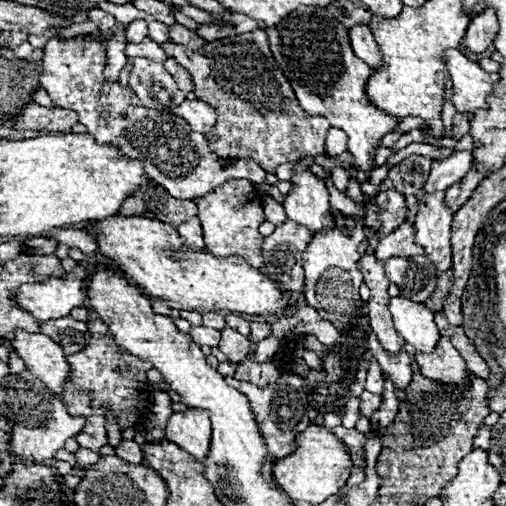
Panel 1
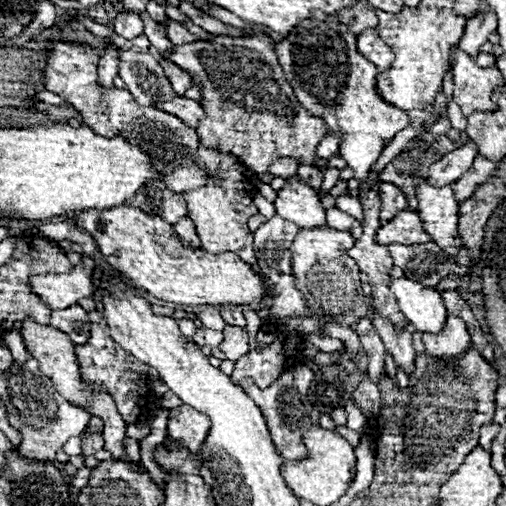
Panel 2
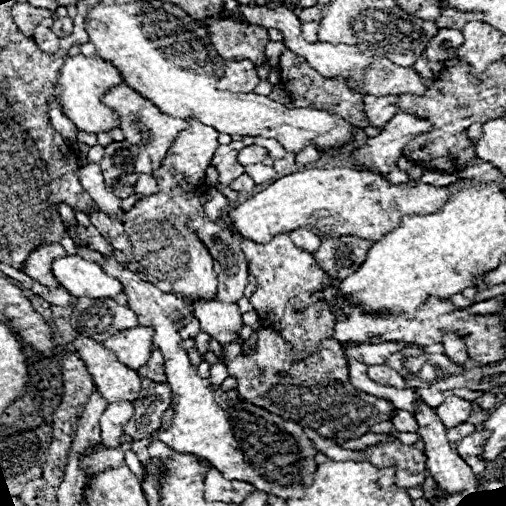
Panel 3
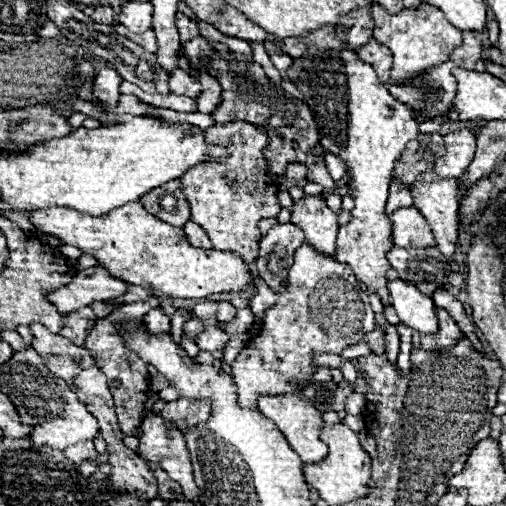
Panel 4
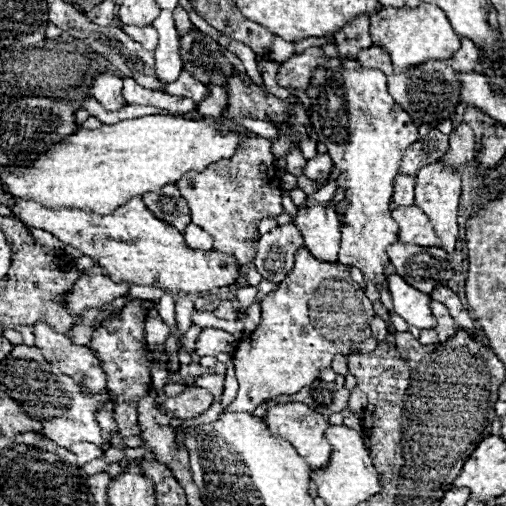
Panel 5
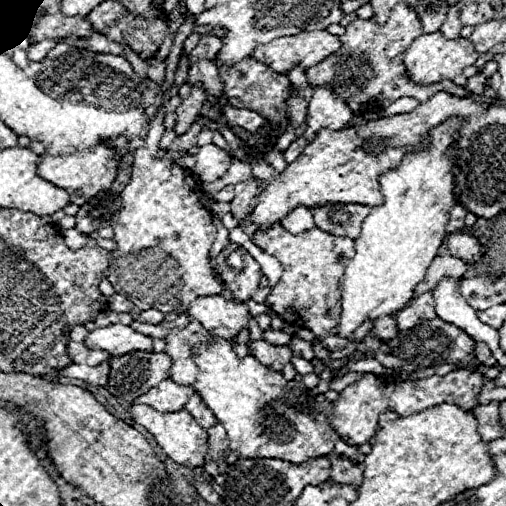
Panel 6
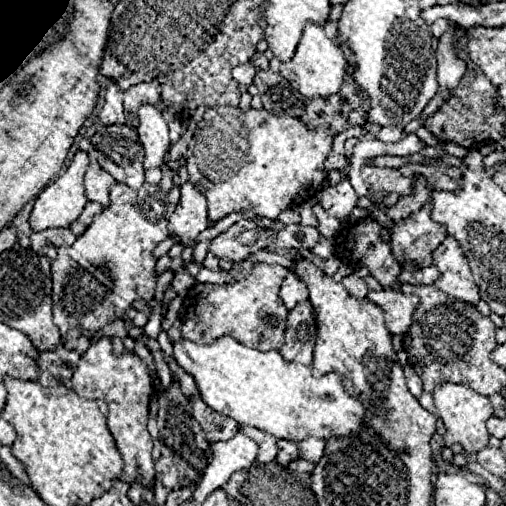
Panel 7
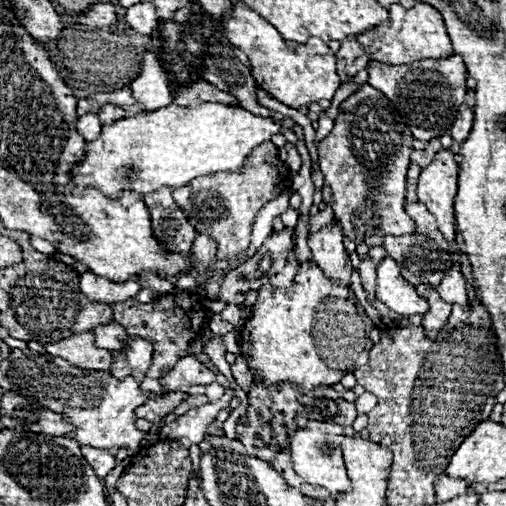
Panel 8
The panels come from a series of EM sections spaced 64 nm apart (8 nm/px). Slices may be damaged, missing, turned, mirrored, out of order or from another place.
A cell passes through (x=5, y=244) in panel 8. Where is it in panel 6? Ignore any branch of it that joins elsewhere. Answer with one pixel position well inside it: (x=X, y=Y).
(x=428, y=58)

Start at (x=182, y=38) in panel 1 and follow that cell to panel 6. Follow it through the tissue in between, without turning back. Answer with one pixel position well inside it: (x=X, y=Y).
(x=482, y=355)

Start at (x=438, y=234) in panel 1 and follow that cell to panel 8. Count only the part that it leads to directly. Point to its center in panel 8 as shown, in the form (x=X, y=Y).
(x=437, y=188)

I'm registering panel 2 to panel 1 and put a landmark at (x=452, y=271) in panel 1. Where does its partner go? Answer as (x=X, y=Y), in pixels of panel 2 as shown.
(x=461, y=258)

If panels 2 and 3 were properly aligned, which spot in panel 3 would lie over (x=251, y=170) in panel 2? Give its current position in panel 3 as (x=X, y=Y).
(x=274, y=333)

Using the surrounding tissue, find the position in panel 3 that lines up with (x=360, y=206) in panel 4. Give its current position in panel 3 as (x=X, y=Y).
(x=183, y=351)

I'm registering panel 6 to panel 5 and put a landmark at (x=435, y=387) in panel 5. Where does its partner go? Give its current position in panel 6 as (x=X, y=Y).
(x=33, y=303)

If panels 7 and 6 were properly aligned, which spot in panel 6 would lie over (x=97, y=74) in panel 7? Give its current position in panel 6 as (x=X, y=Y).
(x=58, y=388)

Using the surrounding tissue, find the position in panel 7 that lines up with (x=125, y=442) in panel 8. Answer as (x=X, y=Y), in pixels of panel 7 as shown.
(x=474, y=170)

